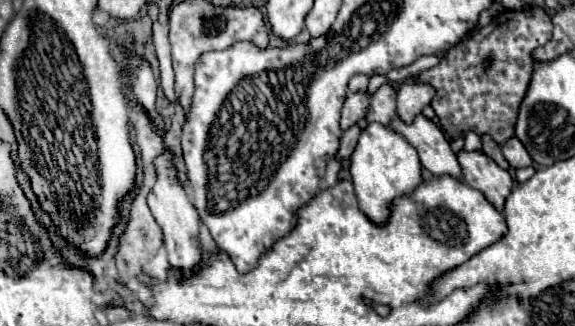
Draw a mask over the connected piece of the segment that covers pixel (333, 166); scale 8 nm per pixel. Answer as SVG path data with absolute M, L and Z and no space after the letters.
M332 158L326 166L326 178L324 178L326 186L334 186L338 182L338 172L340 172L340 160Z

